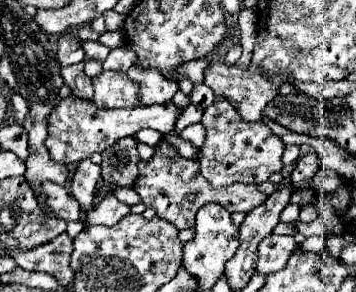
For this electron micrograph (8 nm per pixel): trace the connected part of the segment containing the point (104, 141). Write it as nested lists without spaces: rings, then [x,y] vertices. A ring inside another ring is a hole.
[[[70,94],[64,100],[60,100],[52,114],[48,116],[46,148],[50,150],[52,160],[60,164],[78,164],[80,160],[90,158],[94,152],[104,152],[120,138],[136,136],[136,132],[142,128],[152,128],[158,130],[160,134],[170,134],[174,132],[182,112],[184,110],[180,110],[174,102],[138,108],[98,108],[94,102]]]

